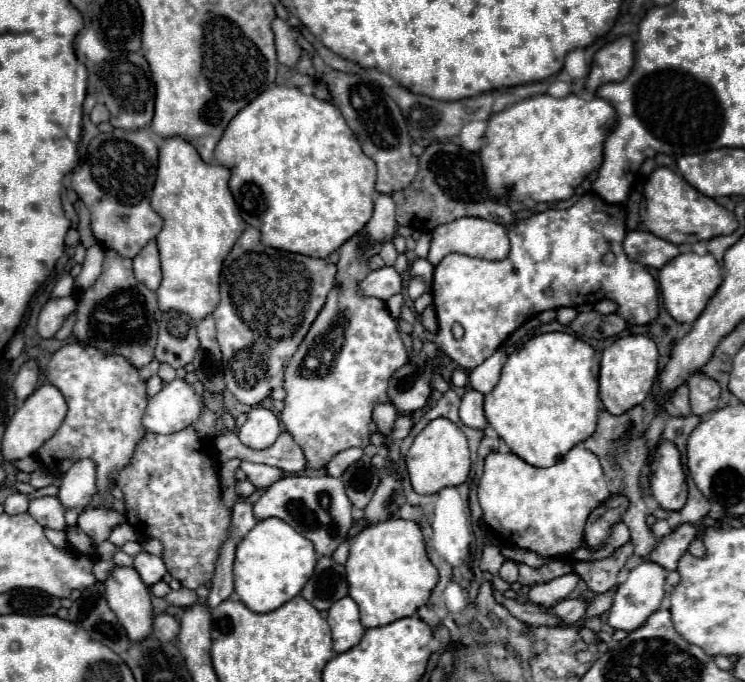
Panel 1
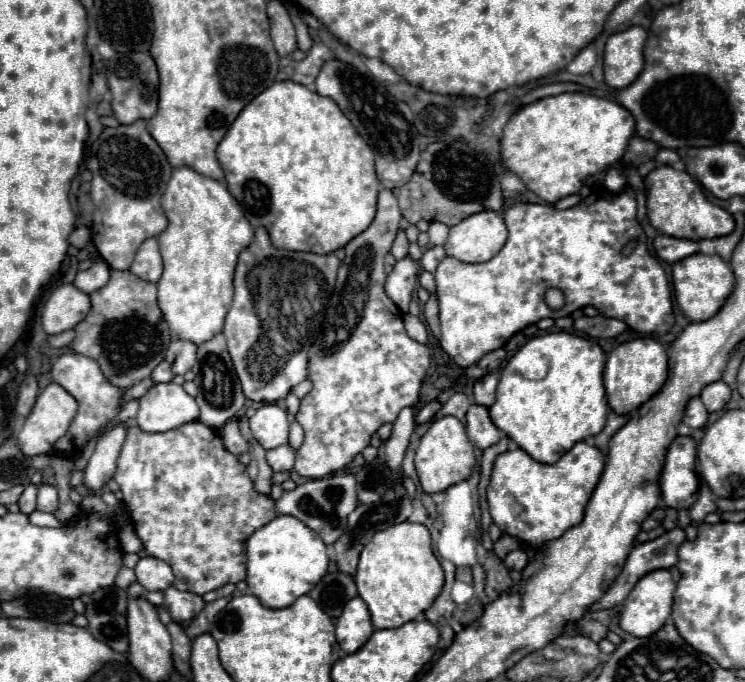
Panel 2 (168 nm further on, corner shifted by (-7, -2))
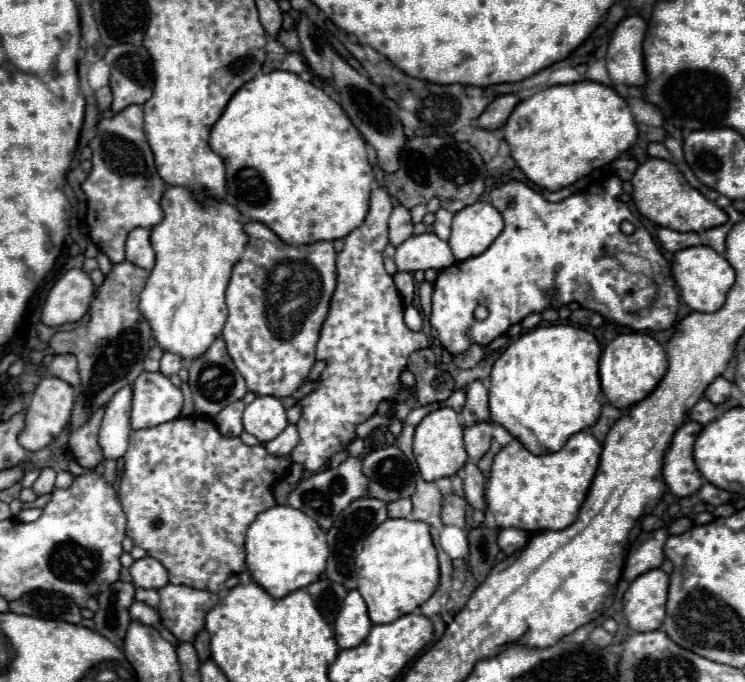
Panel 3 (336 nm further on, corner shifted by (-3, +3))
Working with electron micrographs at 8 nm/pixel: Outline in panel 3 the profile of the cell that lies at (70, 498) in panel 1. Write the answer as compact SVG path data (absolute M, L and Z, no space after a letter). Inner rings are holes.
M123 387L111 397L111 401L105 407L105 417L99 429L99 447L103 459L119 459L127 451L127 441L131 433L131 393L131 387Z

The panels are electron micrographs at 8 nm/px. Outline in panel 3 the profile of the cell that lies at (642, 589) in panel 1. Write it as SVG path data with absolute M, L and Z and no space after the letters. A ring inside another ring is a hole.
M661 569L639 575L623 595L623 611L627 625L637 631L655 631L665 619L669 575Z

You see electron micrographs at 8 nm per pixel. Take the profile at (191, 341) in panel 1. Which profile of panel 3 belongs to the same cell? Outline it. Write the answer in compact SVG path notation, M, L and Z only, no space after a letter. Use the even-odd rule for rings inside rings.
M165 353L163 359L161 359L161 373L167 375L167 377L171 377L171 375L175 375L175 373L183 367L183 363L185 363L185 361L183 361L179 355Z

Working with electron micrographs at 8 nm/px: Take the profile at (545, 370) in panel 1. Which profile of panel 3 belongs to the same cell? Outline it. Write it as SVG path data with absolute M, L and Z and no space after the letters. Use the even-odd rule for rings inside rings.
M549 325L521 335L493 365L489 387L491 421L503 425L533 455L559 451L569 435L593 427L601 415L599 357L597 339L581 327Z

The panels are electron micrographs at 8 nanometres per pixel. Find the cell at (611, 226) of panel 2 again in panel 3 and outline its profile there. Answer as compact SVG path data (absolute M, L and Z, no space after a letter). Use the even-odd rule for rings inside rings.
M611 175L607 178L607 182L597 183L595 190L574 193L559 203L545 201L537 191L533 191L529 185L521 181L509 181L491 191L491 203L503 215L505 221L503 233L491 243L491 247L485 253L441 269L433 283L435 293L433 293L431 325L439 331L439 341L451 355L465 355L469 351L469 345L473 343L489 345L493 339L503 335L511 325L521 323L529 313L543 313L549 307L558 308L574 301L585 309L599 311L603 317L615 323L629 325L633 331L663 331L675 323L679 295L671 279L669 265L661 255L659 247L655 245L653 237L649 235L649 231L621 201L623 181L617 175ZM623 221L631 221L635 225L633 235L625 235L621 231ZM619 262L631 273L627 273ZM635 273L644 275L635 275ZM653 281L657 283L657 287ZM551 289L555 291L553 297L547 295L547 291ZM614 303L621 303L625 311L609 309L614 308ZM479 305L489 309L489 317L485 321L477 321L473 317L473 311ZM645 307L649 307L649 313L641 313L641 309ZM627 311L635 311L635 313L627 313Z

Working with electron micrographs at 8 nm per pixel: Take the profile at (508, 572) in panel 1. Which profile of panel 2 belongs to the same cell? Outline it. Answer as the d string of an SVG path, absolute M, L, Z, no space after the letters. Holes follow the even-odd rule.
M513 550L505 556L503 562L511 570L523 570L523 566L527 564L527 554L525 554L525 550Z

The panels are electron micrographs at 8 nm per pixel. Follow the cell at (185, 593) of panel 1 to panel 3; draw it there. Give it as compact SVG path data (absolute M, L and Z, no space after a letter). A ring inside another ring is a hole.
M167 583L163 589L159 589L159 597L161 623L179 641L193 641L205 625L205 615L219 601L217 593L173 583Z

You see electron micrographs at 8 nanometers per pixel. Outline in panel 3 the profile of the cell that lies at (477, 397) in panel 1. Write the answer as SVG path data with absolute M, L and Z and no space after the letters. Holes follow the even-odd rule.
M477 421L473 425L465 425L465 447L469 457L479 459L483 453L487 453L491 439L493 439L493 429L495 425L489 421Z

